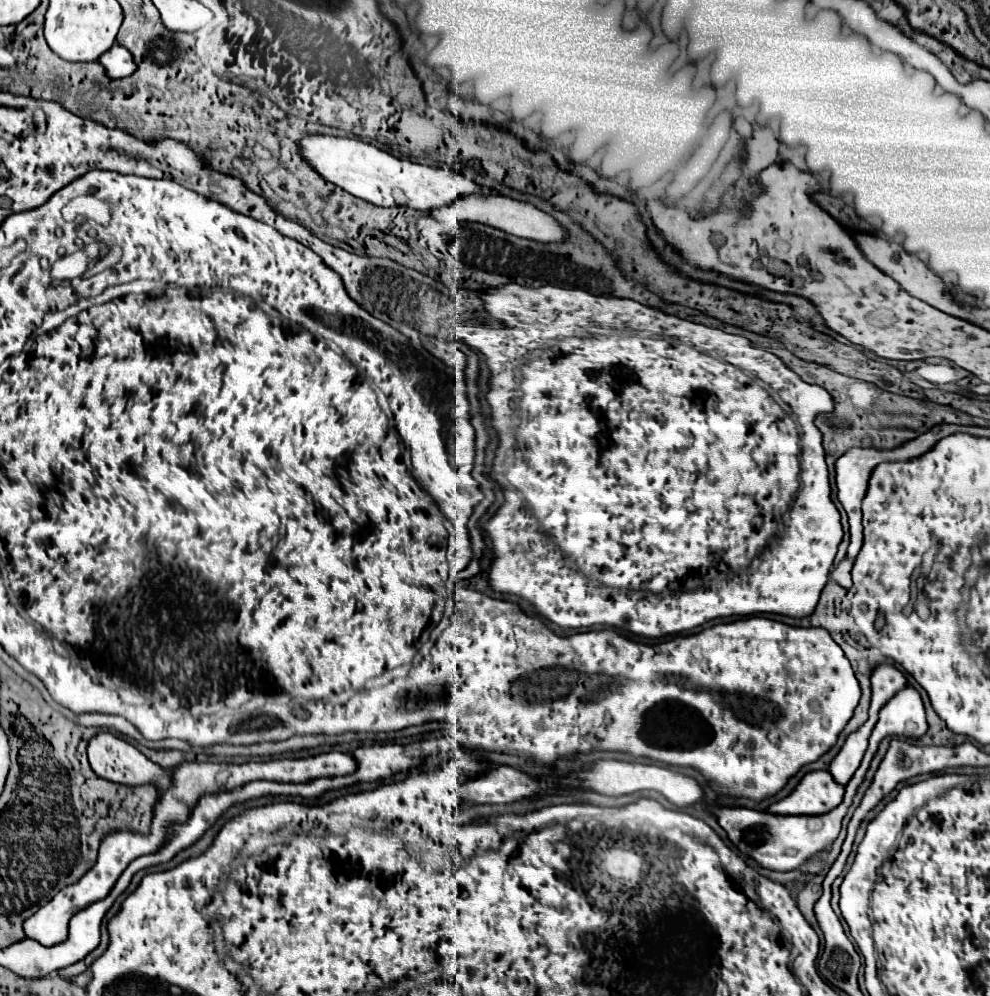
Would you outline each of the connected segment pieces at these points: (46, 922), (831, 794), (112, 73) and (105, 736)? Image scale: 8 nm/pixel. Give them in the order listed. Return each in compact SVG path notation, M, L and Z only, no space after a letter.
M53 899L43 905L37 913L33 913L29 919L23 921L23 931L27 939L33 939L41 945L57 945L63 939L67 939L71 919L71 907L69 905L53 905Z
M811 771L781 801L767 807L771 815L823 815L843 799L845 787L837 785L829 771Z
M113 45L101 59L99 63L105 67L107 75L113 79L121 79L121 77L129 77L135 73L137 65L133 61L133 55L121 47L121 45Z
M97 733L95 737L91 737L89 745L87 745L87 757L89 757L91 769L99 777L109 779L109 781L123 783L123 785L145 785L145 783L153 783L157 789L163 789L163 787L171 785L171 771L169 769L163 769L157 763L149 761L133 745L129 745L127 741L119 739L113 733Z

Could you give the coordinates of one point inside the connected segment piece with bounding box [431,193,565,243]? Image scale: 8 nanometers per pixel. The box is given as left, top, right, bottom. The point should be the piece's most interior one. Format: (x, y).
(520, 219)

